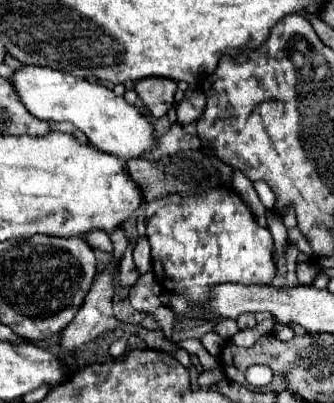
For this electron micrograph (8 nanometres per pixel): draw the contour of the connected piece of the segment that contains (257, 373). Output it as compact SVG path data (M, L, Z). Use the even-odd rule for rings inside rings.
M253 365L249 371L247 371L247 381L253 385L253 387L263 387L267 383L271 383L273 379L273 371L269 367L263 367L263 365Z

